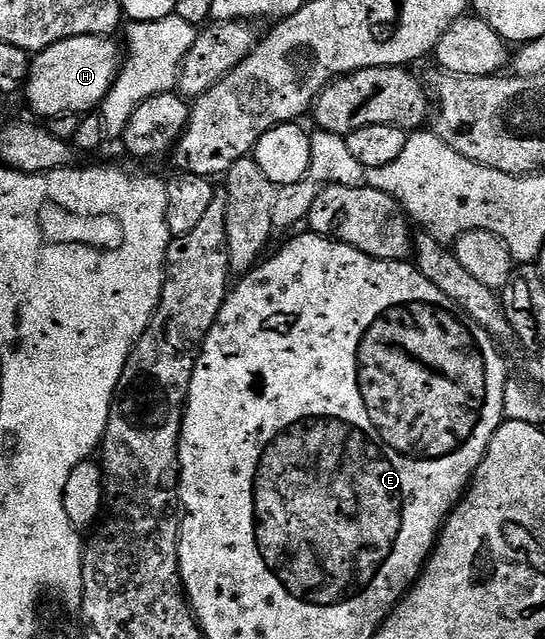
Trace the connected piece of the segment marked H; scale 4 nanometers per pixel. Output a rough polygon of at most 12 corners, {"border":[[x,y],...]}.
{"border":[[108,37],[33,57],[23,97],[41,119],[89,115],[123,64]]}

